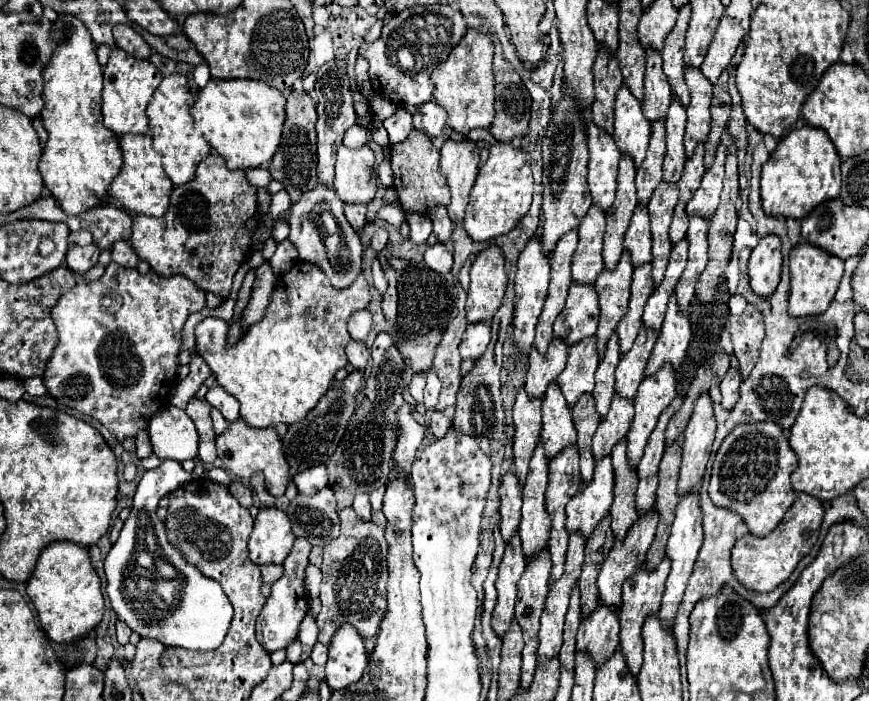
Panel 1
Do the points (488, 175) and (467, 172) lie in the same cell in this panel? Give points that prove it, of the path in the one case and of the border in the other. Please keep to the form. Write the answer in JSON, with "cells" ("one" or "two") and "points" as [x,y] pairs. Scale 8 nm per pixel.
{"cells":"two","points":[[463,225],[464,215],[467,209],[469,196],[473,184],[477,179],[481,164]]}

